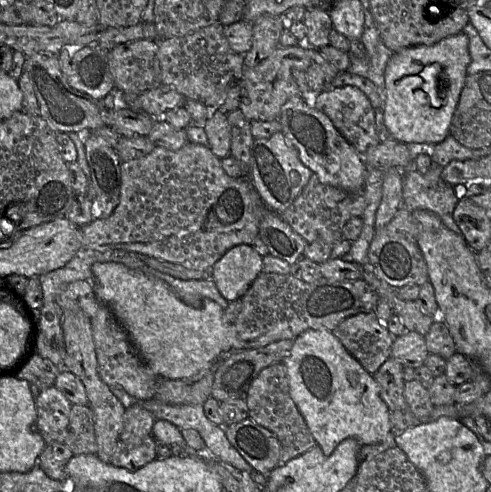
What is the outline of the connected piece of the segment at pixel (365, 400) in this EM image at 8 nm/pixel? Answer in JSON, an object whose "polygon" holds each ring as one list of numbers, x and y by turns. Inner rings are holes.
{"polygon":[[332,331,303,332,294,339,282,363,288,375,291,398,325,456,330,456,345,439,353,438,361,445,370,445,392,431,389,410,380,397,379,385]]}

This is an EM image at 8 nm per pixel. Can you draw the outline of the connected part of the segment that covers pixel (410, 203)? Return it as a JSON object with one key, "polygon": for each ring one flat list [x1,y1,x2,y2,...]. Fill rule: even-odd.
{"polygon":[[432,162,425,174,403,172,402,207,410,211,425,210,436,214,451,231,461,236,453,212,458,202,453,186,442,179,443,167]]}

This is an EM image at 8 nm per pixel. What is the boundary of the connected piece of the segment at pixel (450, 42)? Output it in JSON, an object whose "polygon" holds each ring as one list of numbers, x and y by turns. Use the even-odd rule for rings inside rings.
{"polygon":[[463,32,433,45,416,45,393,52,385,74,384,124,392,137,405,144,437,144,449,135,449,128,467,77,471,57,469,39]]}

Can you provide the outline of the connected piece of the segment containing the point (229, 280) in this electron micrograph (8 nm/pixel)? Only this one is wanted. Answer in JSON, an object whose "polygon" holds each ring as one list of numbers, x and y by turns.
{"polygon":[[251,245,229,249,212,267,211,278,228,301,241,299,263,270,263,257]]}

